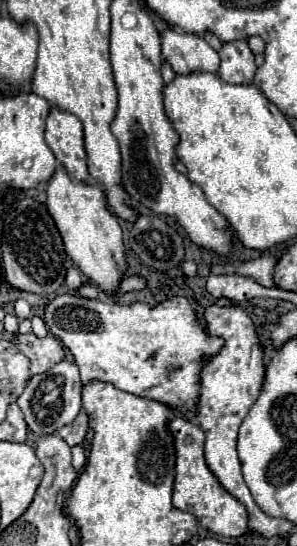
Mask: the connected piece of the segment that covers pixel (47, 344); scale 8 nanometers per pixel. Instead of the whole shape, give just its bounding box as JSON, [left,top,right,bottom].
[18,333,64,375]

